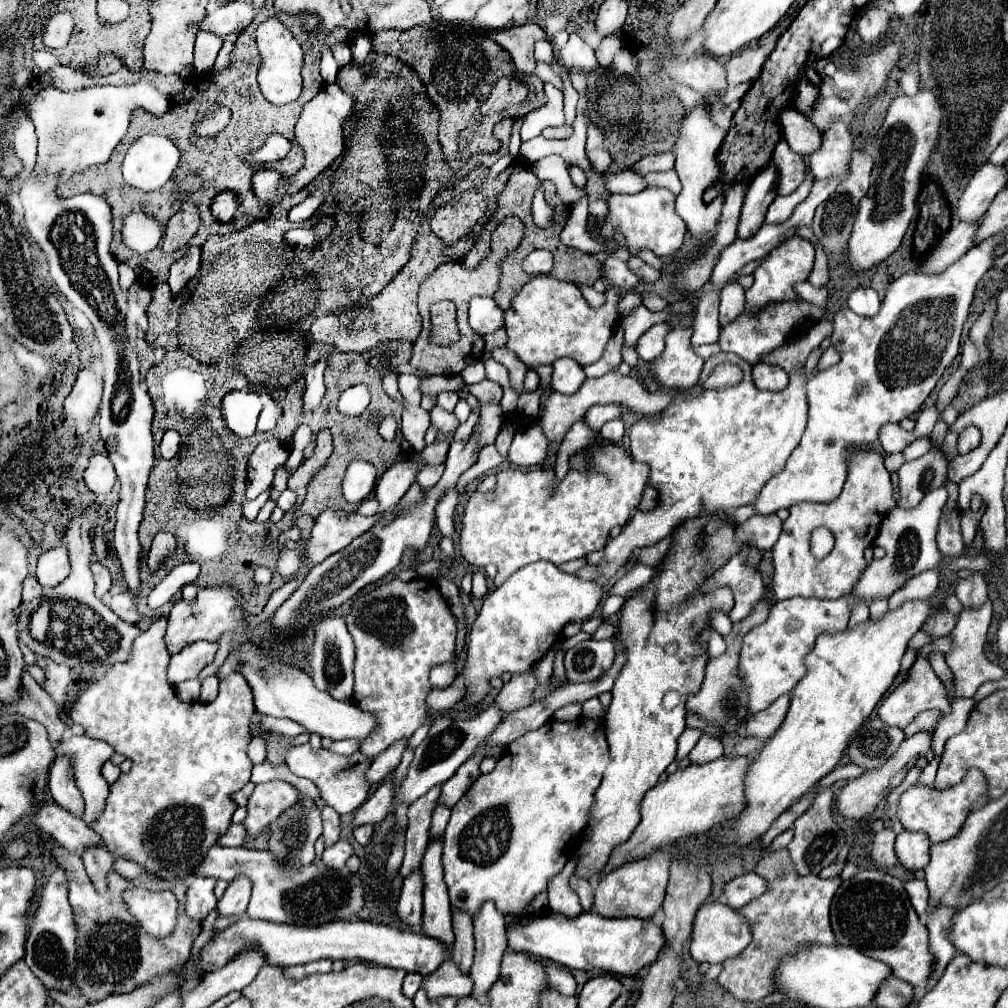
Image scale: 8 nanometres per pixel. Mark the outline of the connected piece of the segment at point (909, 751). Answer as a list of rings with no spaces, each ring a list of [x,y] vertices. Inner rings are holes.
[[[918,732],[910,738],[906,738],[902,742],[902,746],[898,748],[898,752],[886,762],[882,764],[882,768],[876,768],[876,770],[866,770],[862,776],[850,780],[846,786],[840,788],[840,794],[836,798],[836,810],[838,814],[842,814],[844,818],[854,818],[854,820],[862,820],[864,816],[868,816],[868,812],[872,812],[874,808],[878,808],[878,804],[896,788],[902,784],[902,780],[906,778],[910,766],[920,758],[920,756],[926,756],[928,750],[930,750],[930,744],[932,744],[932,734],[930,732]]]

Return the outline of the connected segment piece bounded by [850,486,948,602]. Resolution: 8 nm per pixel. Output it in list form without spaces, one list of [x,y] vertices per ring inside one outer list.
[[[942,486],[942,488],[936,488],[930,494],[926,494],[924,500],[916,508],[902,510],[896,506],[886,516],[886,520],[880,526],[878,538],[876,538],[876,544],[886,550],[886,556],[882,560],[874,560],[862,572],[862,576],[856,582],[850,596],[862,598],[866,602],[870,602],[876,596],[892,596],[906,580],[910,580],[918,572],[934,568],[940,562],[942,556],[940,556],[938,546],[936,546],[936,530],[938,530],[938,518],[942,514],[946,498],[948,498],[948,492]]]

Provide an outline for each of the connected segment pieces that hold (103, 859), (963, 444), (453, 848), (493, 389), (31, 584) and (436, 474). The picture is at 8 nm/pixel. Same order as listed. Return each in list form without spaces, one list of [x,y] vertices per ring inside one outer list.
[[[88,848],[86,852],[82,852],[82,860],[94,888],[106,892],[106,874],[114,864],[114,856],[104,848]]]
[[[970,426],[966,428],[964,432],[960,432],[960,438],[958,438],[958,452],[960,454],[968,454],[970,450],[974,450],[978,444],[980,444],[980,430]]]
[[[584,716],[572,722],[548,720],[542,728],[526,732],[526,736],[508,744],[508,754],[498,760],[496,768],[480,776],[452,808],[442,852],[444,882],[450,892],[450,902],[456,908],[476,914],[486,900],[492,900],[504,916],[522,916],[530,900],[546,890],[548,880],[568,862],[566,848],[582,834],[588,808],[594,802],[594,790],[608,764],[610,746],[606,742],[604,722]]]
[[[488,379],[483,380],[480,384],[474,384],[474,386],[466,386],[466,388],[480,402],[500,402],[500,398],[503,396],[502,388]]]
[[[28,576],[24,582],[22,582],[22,600],[28,602],[28,600],[34,600],[34,598],[40,598],[44,594],[44,588],[36,582],[34,576]]]
[[[424,466],[422,472],[418,474],[418,484],[420,484],[420,488],[422,488],[424,492],[428,492],[428,488],[432,488],[432,486],[440,480],[442,472],[444,472],[444,466]]]

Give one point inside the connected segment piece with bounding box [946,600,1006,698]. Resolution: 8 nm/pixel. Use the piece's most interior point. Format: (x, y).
(966, 659)

